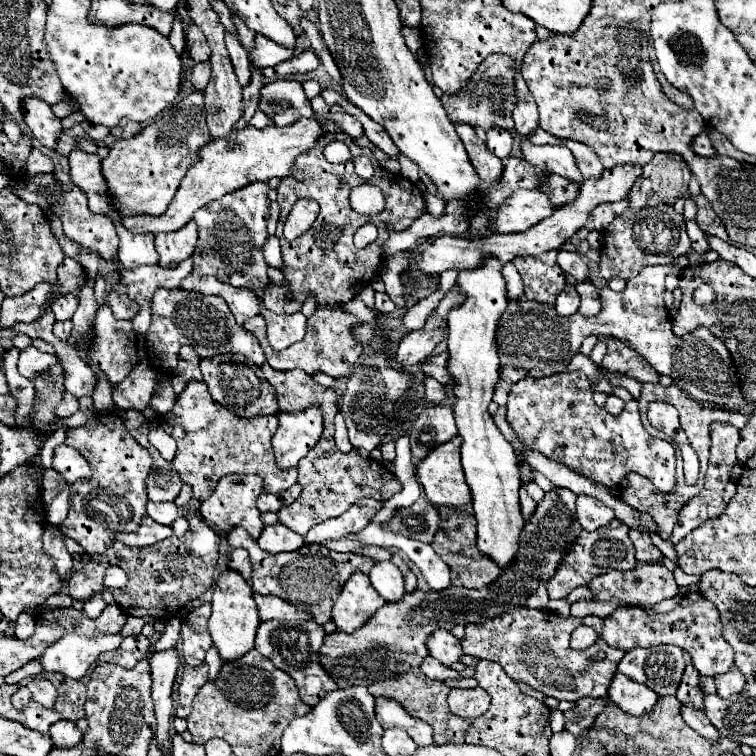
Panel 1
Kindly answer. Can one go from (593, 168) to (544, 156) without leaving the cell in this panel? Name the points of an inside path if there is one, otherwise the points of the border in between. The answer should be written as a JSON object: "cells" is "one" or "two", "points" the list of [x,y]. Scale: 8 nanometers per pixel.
{"cells":"two","points":[[561,144],[564,145],[564,147],[567,147],[573,153],[576,165],[578,166],[578,169],[581,169],[580,173],[582,174],[583,180]]}

